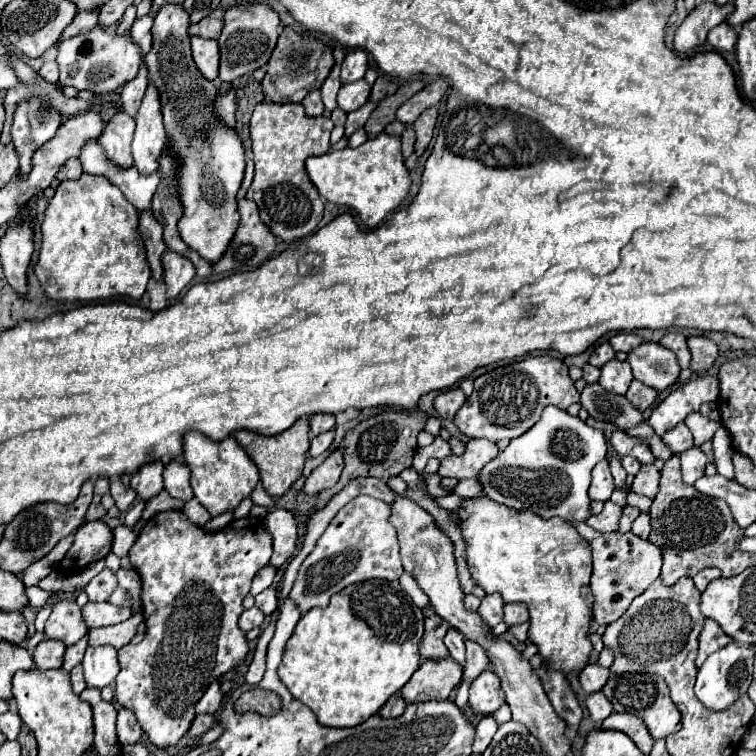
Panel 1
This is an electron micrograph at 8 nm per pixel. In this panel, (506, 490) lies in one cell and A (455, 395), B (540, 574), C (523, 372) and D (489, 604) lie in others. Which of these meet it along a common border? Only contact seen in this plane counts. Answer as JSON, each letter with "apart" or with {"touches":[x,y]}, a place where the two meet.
{"A":"apart","B":{"touches":[525,509]},"C":{"touches":[539,418]},"D":"apart"}

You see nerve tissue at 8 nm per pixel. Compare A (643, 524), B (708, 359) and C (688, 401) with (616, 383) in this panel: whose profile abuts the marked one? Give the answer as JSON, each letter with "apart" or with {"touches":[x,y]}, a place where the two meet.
{"A":"apart","B":"apart","C":"apart"}

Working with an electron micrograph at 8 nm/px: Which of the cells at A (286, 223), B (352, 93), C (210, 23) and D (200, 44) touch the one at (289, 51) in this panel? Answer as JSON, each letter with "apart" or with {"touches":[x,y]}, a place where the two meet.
{"A":{"touches":[283,102]},"B":"apart","C":"apart","D":"apart"}

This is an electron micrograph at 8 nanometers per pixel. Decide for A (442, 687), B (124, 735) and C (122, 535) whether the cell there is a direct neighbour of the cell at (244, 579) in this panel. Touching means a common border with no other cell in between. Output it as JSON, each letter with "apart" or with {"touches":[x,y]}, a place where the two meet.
{"A":"apart","B":{"touches":[135,717]},"C":{"touches":[132,545]}}

